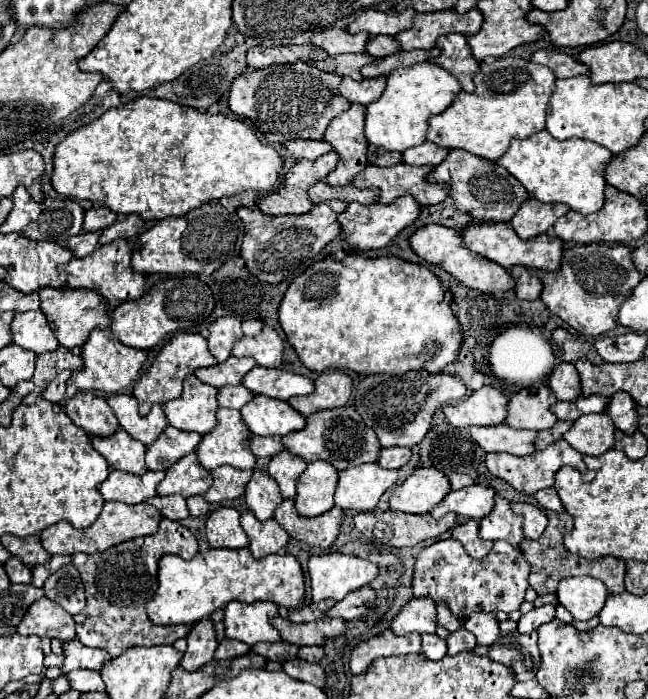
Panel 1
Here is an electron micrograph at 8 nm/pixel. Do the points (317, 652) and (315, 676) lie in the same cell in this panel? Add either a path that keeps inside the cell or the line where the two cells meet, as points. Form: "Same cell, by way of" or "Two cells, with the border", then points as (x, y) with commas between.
Two cells, with the border (297, 658), (300, 658), (304, 661), (308, 661), (308, 663), (320, 664)

